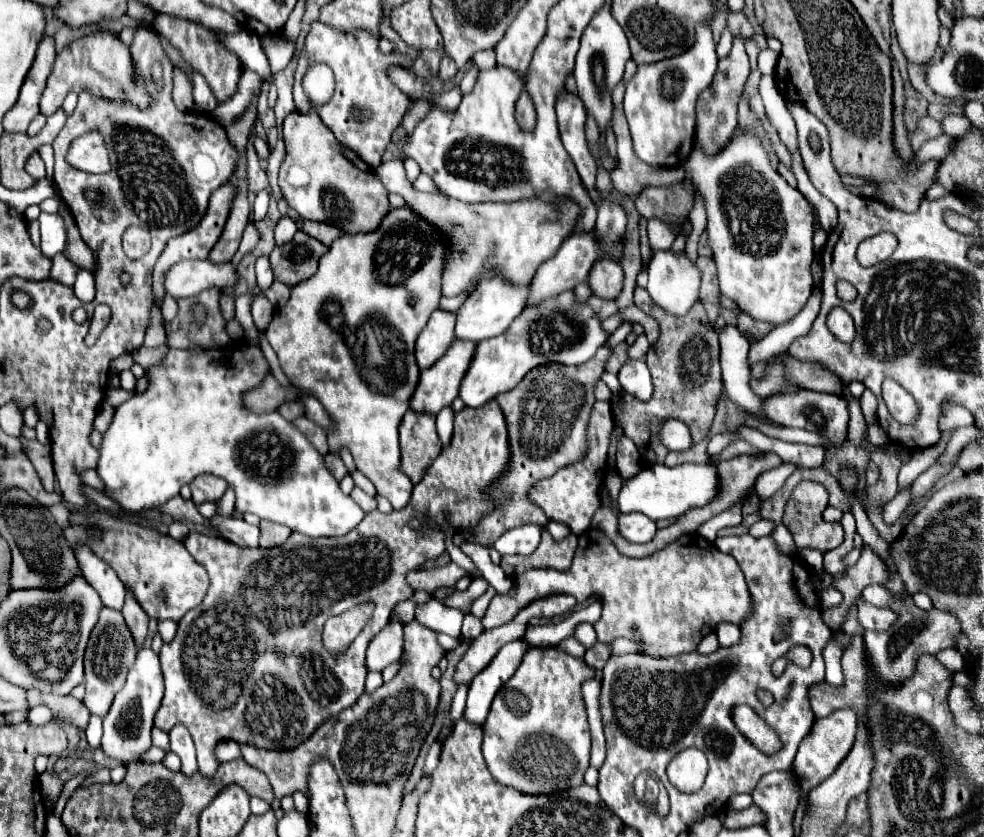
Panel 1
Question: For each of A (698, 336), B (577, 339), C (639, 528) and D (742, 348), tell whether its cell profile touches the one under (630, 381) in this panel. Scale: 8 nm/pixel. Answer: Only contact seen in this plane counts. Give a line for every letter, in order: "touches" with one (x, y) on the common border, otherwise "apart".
A: touches (652, 385)
B: apart
C: apart
D: apart

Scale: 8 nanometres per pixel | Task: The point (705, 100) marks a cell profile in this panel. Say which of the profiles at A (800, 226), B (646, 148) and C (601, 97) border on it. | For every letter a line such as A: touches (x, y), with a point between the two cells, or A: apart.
A: touches (717, 151)
B: touches (697, 101)
C: apart

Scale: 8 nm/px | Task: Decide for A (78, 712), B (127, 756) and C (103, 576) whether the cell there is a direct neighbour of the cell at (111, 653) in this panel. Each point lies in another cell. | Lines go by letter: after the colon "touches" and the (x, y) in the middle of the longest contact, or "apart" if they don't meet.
A: touches (86, 707)
B: touches (123, 684)
C: touches (112, 608)

